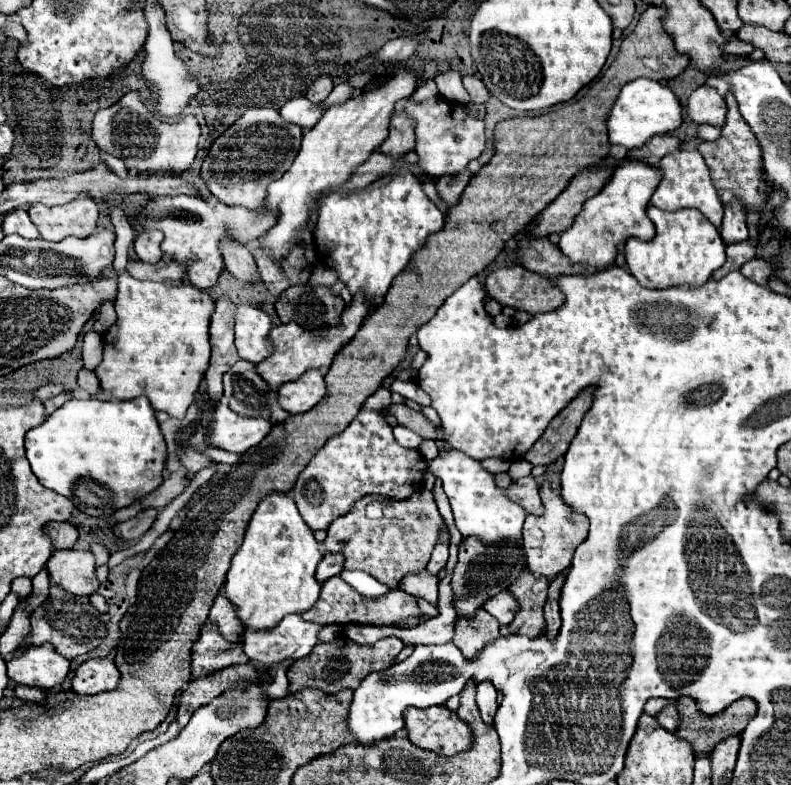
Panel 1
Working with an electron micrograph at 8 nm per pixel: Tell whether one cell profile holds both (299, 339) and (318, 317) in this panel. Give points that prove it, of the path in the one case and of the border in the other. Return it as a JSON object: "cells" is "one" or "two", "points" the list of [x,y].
{"cells":"two","points":[[288,323],[296,322],[296,325],[301,326],[301,328],[312,330],[313,332],[335,328]]}

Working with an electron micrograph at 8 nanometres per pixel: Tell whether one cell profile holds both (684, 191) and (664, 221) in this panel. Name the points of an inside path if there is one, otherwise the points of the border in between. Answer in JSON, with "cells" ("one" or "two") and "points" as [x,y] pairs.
{"cells":"two","points":[[650,205],[661,208],[664,211],[696,208],[707,217],[709,222],[712,222],[719,228]]}

